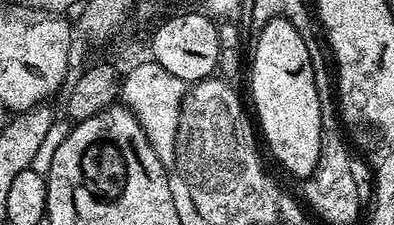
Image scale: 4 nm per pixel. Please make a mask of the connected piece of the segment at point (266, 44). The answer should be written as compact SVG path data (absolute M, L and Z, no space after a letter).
M271 18L269 22L263 23L259 27L260 35L256 38L256 51L252 54L252 102L256 105L255 117L258 119L258 130L268 141L268 146L272 149L272 154L293 174L297 180L309 178L314 172L314 168L318 164L318 152L320 151L320 101L318 100L318 88L314 84L314 68L310 60L310 51L306 48L306 40L302 40L302 36L298 36L298 28L294 28L294 24L290 24L290 20L285 18Z

